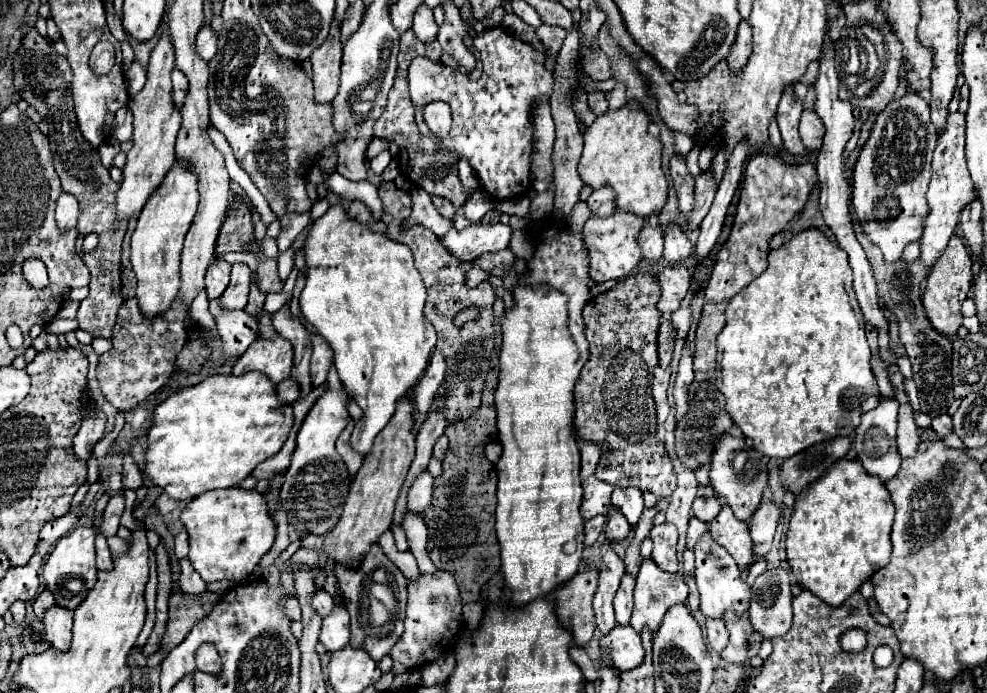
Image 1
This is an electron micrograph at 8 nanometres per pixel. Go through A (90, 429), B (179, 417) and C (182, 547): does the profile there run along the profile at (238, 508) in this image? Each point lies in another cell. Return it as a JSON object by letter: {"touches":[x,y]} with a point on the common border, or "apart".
{"A":"apart","B":{"touches":[213,489]},"C":{"touches":[188,540]}}

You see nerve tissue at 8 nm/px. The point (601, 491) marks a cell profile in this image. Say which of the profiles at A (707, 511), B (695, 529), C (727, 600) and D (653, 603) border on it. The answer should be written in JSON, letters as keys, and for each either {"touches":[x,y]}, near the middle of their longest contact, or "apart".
{"A":"apart","B":"apart","C":"apart","D":"apart"}

